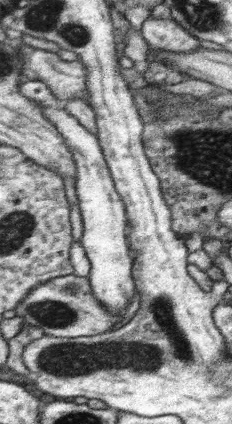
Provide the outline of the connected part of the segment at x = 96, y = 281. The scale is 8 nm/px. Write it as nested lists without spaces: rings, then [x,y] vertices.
[[[23,75],[21,92],[33,99],[35,103],[42,105],[46,118],[62,133],[63,140],[67,141],[66,146],[74,156],[75,167],[77,167],[74,186],[83,224],[80,242],[91,264],[88,280],[99,303],[102,303],[108,311],[123,315],[125,307],[129,305],[135,293],[137,283],[133,283],[133,277],[131,277],[131,257],[129,257],[129,249],[125,241],[125,229],[128,226],[125,225],[127,223],[126,209],[123,209],[122,196],[118,194],[117,185],[110,174],[109,164],[106,162],[101,143],[98,137],[89,133],[77,121],[76,117],[60,106],[61,100],[52,92],[51,87],[43,83],[43,80],[29,79]]]

